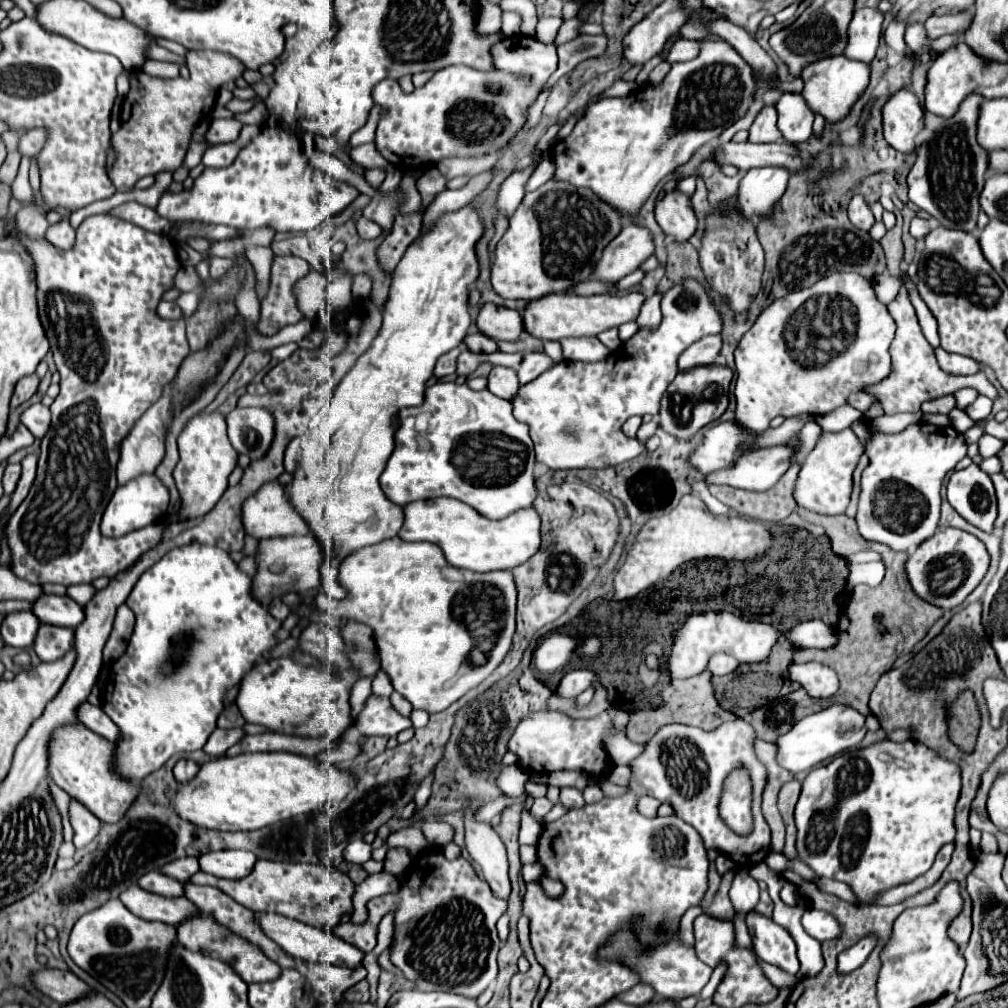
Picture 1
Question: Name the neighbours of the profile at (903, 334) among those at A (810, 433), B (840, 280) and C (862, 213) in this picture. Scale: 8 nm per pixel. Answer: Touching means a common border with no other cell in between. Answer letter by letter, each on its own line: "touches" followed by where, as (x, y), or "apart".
A: apart
B: touches (889, 349)
C: apart

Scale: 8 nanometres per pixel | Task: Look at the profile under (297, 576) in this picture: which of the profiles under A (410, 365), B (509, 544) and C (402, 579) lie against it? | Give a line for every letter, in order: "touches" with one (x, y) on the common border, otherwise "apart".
A: touches (322, 556)
B: apart
C: apart

